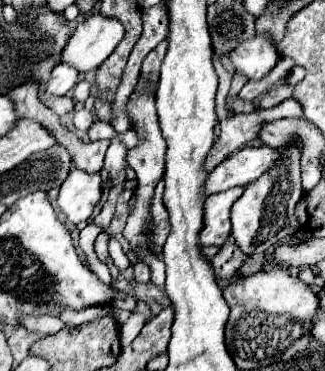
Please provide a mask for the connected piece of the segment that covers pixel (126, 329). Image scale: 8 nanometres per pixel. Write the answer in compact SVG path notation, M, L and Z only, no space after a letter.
M131 312L131 316L129 316L129 320L125 322L125 326L121 328L121 344L125 346L125 344L129 344L137 334L139 334L139 330L137 330L137 322L141 322L141 326L145 324L145 316L141 314L141 312Z

